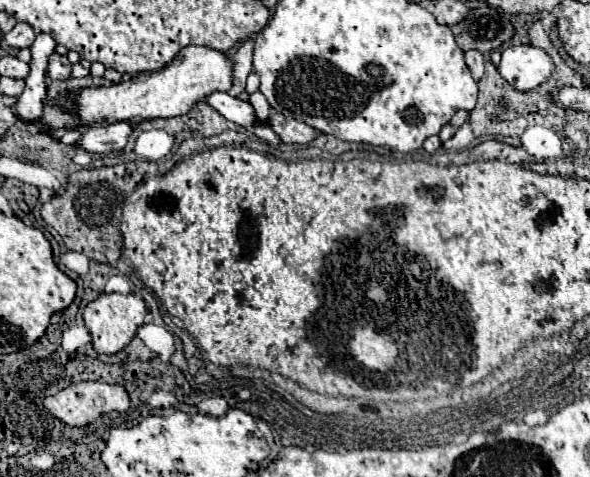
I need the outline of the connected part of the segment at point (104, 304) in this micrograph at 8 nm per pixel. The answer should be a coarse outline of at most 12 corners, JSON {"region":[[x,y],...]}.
{"region":[[103,293],[83,311],[99,355],[115,355],[145,323],[143,299]]}

